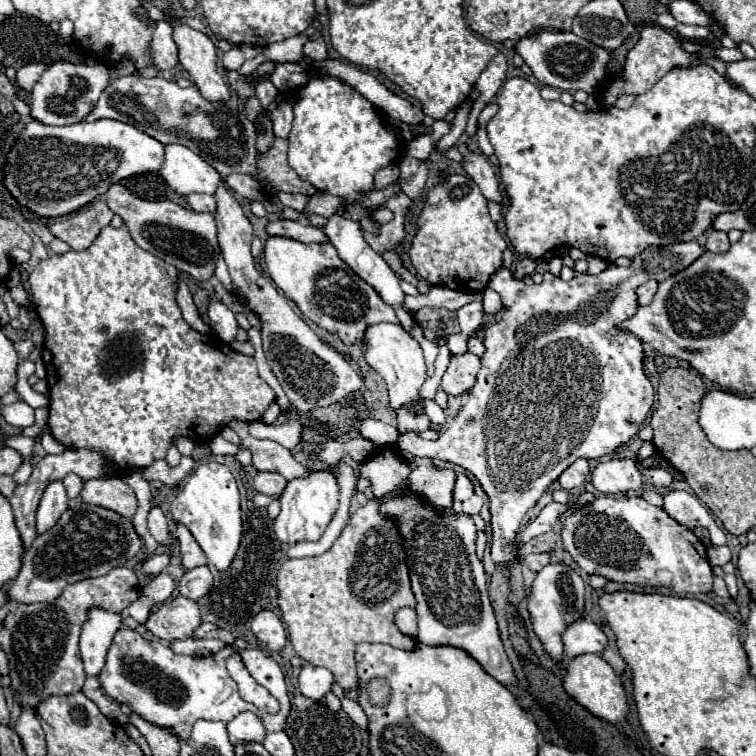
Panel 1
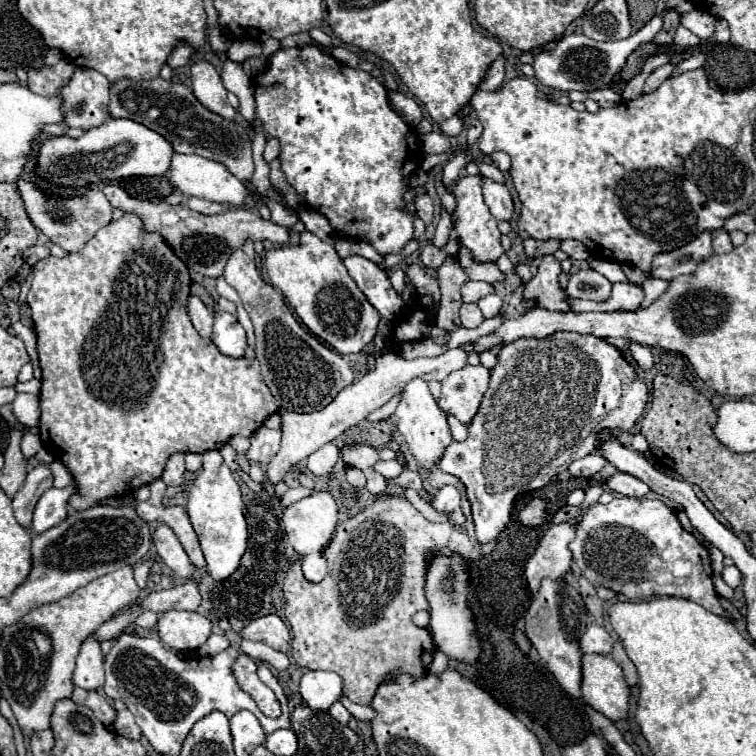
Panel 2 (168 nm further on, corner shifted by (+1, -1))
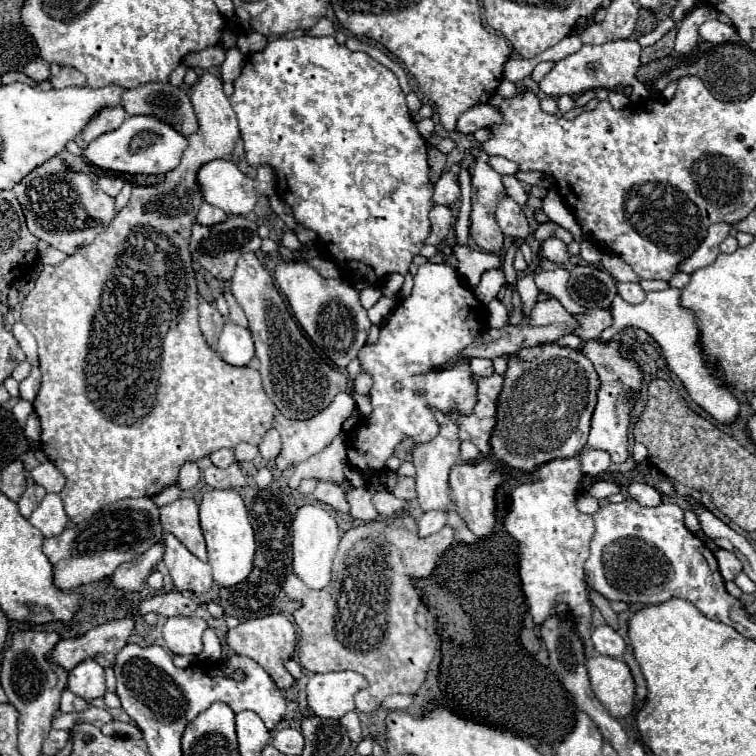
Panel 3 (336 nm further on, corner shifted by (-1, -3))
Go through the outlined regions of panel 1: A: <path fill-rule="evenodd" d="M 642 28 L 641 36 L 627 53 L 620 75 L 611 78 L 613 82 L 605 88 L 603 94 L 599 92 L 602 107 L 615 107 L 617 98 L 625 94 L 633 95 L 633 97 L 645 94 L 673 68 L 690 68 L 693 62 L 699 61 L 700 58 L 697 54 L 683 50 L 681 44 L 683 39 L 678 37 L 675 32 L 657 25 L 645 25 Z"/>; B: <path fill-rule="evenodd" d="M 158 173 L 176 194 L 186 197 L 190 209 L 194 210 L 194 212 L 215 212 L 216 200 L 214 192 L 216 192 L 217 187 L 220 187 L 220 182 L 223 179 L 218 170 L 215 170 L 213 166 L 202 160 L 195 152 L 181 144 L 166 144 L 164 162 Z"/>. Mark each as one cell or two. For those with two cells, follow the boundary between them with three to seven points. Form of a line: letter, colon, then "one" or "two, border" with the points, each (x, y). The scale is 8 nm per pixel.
A: one
B: two, border (213, 195), (211, 193), (194, 192), (185, 196)

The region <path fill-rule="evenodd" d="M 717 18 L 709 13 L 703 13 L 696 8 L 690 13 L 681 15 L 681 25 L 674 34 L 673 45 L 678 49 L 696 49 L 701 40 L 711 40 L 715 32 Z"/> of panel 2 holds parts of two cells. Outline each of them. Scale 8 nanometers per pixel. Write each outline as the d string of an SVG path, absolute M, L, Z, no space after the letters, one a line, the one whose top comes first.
M696 8L690 13L681 15L681 24L689 31L700 37L700 40L711 40L715 32L715 23L717 18L709 13L703 13Z
M682 24L678 26L676 33L674 34L673 45L678 49L696 49L697 46L701 43L700 37L696 36L696 34L692 33L684 27Z

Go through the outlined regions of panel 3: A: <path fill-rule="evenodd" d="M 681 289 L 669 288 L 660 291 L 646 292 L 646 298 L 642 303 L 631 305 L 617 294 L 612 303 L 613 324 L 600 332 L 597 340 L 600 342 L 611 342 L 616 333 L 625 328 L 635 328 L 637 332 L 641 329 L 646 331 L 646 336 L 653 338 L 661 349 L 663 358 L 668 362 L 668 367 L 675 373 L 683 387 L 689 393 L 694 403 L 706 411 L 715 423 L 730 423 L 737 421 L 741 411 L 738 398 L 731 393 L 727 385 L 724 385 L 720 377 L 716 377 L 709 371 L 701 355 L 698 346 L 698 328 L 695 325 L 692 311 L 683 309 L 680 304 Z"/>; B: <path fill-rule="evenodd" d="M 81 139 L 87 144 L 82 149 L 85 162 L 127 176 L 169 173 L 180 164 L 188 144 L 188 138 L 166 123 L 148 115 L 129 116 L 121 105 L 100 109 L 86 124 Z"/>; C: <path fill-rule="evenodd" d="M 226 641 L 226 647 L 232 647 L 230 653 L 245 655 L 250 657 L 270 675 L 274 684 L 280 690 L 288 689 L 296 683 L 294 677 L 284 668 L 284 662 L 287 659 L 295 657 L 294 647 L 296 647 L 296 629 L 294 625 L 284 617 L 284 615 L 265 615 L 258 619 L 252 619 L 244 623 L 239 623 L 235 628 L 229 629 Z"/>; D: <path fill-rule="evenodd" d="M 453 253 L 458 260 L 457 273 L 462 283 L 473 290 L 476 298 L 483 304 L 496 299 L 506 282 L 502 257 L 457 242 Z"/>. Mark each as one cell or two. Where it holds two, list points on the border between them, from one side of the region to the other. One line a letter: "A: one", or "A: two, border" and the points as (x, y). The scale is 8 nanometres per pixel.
A: one
B: two, border (129, 116), (116, 128), (96, 136), (87, 144)
C: one
D: two, border (502, 270), (499, 268), (486, 270), (481, 275), (477, 285), (472, 289)

